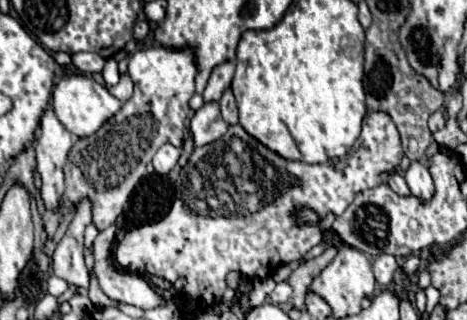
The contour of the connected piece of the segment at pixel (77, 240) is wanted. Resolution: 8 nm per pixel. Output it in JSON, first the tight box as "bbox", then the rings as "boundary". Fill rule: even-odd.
{"bbox":[53,201,91,287],"boundary":[[[83,201],[77,207],[71,225],[53,253],[53,273],[71,285],[89,287],[89,271],[83,259],[83,231],[91,223],[91,203]]]}

